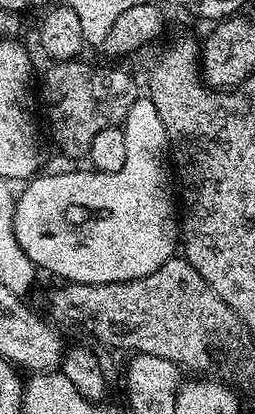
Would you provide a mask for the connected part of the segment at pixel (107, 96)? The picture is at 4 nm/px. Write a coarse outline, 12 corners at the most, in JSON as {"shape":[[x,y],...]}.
{"shape":[[52,63],[41,108],[58,151],[86,157],[137,98],[119,66]]}

